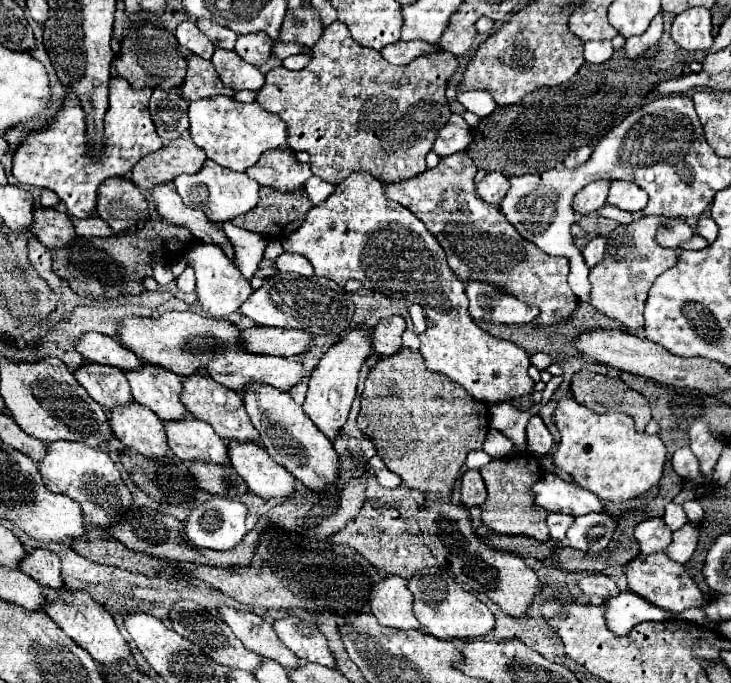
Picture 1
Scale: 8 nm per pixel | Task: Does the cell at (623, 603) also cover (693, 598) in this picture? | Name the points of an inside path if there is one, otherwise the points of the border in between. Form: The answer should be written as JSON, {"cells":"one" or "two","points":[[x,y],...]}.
{"cells":"two","points":[[628,590],[649,600],[653,605],[670,611],[672,614]]}

